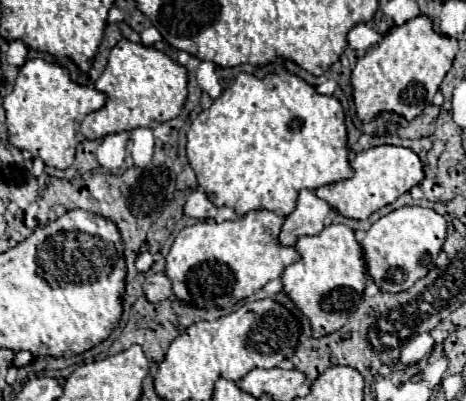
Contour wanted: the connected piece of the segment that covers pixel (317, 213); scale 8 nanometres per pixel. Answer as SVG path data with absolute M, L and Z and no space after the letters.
M302 190L298 196L296 210L286 216L282 224L278 242L282 246L294 246L300 236L318 234L324 228L322 220L328 216L330 210L332 208L324 200L320 200L312 190Z

